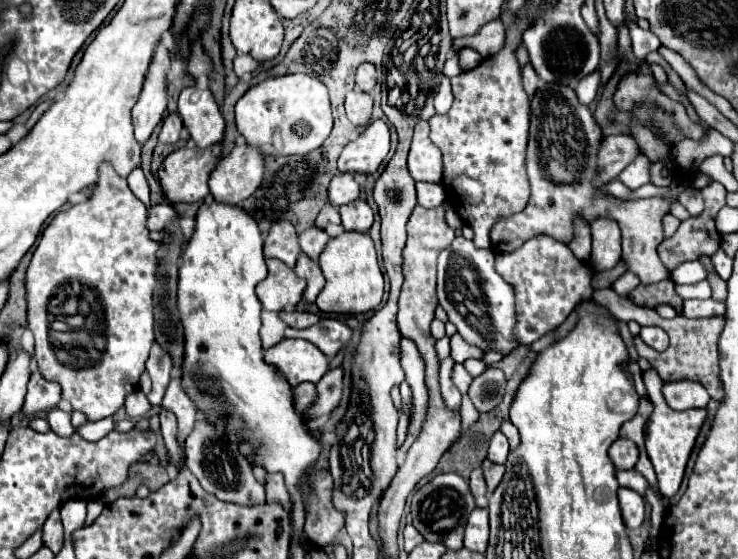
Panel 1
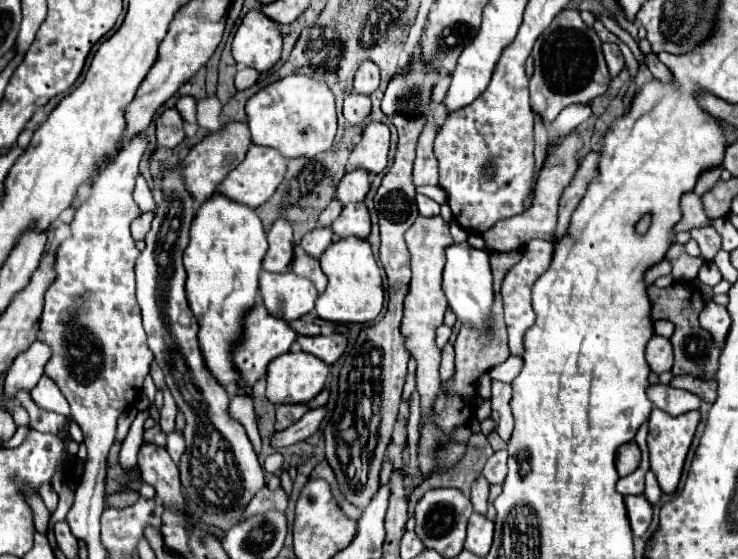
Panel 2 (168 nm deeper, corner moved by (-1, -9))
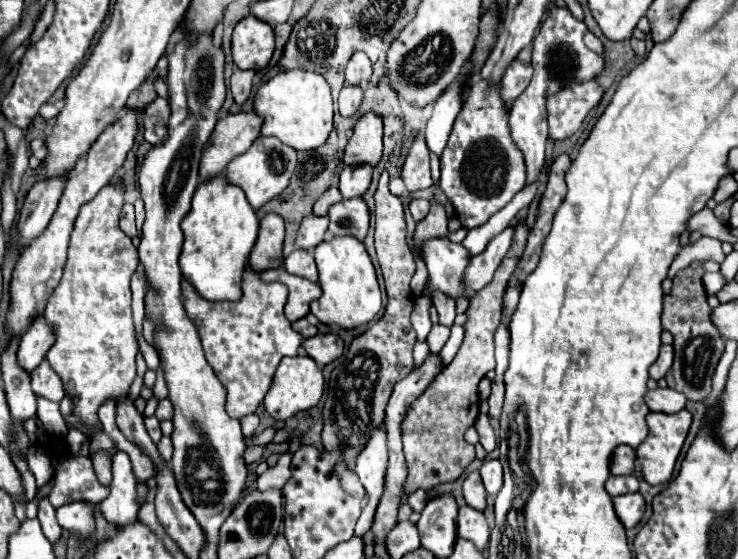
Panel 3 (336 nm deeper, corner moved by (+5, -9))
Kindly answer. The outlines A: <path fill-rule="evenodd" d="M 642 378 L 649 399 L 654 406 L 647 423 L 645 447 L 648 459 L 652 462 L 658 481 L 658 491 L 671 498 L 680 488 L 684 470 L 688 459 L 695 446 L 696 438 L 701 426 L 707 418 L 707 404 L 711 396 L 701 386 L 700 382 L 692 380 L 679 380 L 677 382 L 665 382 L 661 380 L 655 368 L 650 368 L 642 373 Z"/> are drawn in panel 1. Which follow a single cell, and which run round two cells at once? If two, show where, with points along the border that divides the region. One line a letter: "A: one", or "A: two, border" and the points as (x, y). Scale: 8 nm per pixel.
A: two, border (663, 383), (660, 391), (672, 409), (682, 410), (695, 407), (704, 409)

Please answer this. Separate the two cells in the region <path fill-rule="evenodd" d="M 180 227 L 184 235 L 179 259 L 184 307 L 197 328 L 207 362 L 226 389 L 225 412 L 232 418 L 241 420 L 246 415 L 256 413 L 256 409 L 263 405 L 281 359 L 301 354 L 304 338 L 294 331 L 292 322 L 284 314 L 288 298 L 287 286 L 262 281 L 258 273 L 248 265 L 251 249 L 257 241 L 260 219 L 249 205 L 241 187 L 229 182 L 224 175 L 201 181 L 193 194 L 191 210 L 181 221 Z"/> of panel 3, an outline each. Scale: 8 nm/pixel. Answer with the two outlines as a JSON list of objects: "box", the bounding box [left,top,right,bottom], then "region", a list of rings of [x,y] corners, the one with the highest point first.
[{"box":[179,175,260,301],"region":[[[224,175],[201,181],[193,194],[191,210],[180,227],[184,235],[179,259],[182,276],[207,301],[241,299],[241,280],[260,227],[260,219],[249,205],[243,189],[229,182]]]},{"box":[181,265,304,420],"region":[[[246,265],[241,280],[241,299],[238,301],[207,301],[184,277],[181,288],[187,316],[197,328],[207,362],[226,389],[225,412],[238,420],[256,413],[271,390],[281,359],[301,354],[304,338],[294,331],[292,322],[284,314],[287,286],[262,281],[258,273]]]}]

